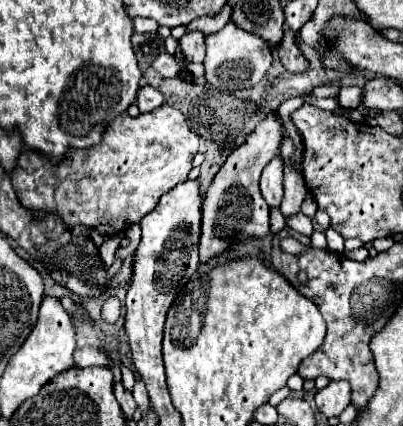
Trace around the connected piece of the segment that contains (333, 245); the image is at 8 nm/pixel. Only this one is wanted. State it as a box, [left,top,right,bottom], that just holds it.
[326,228,344,252]

